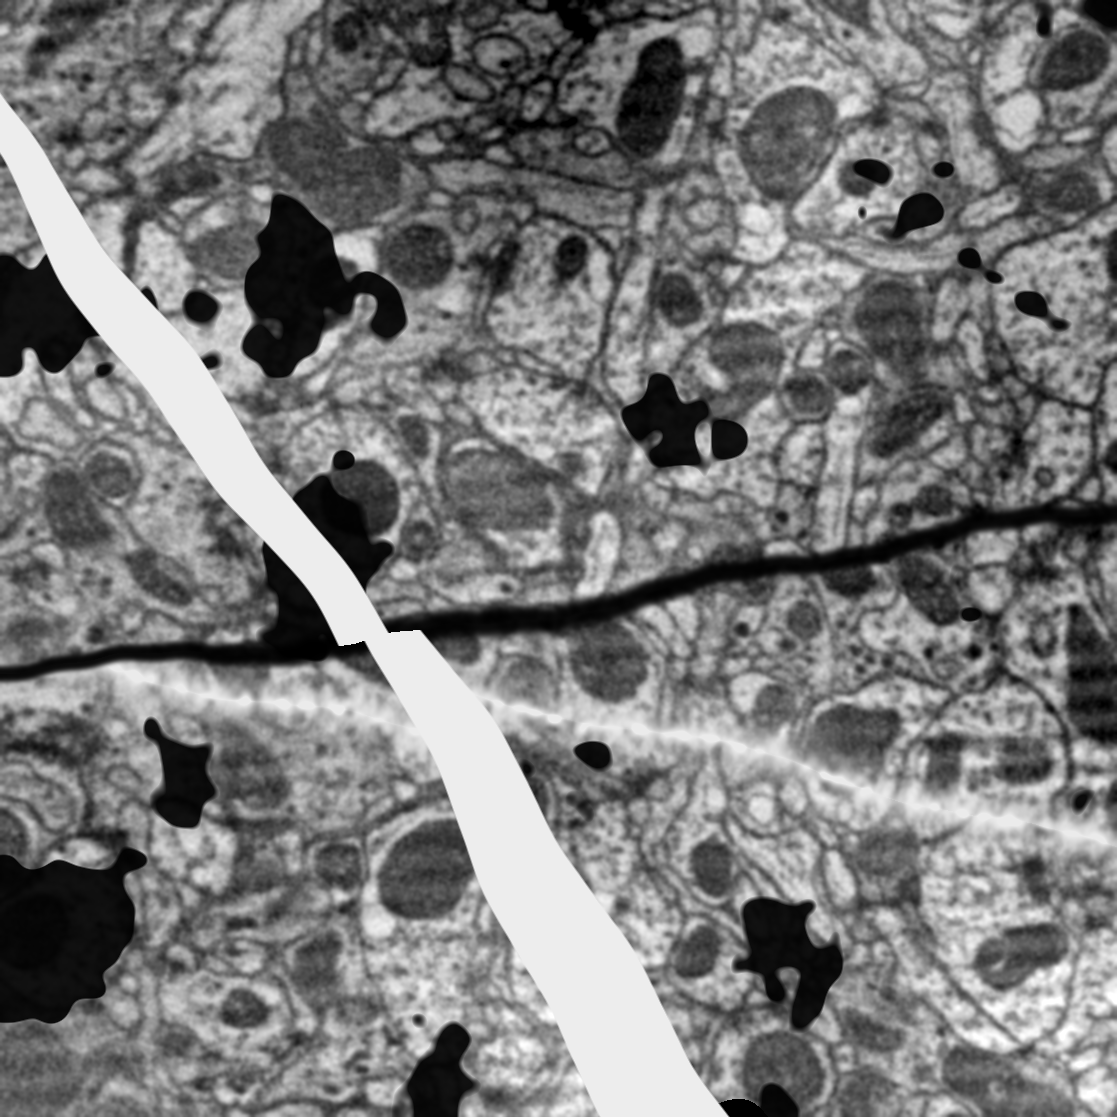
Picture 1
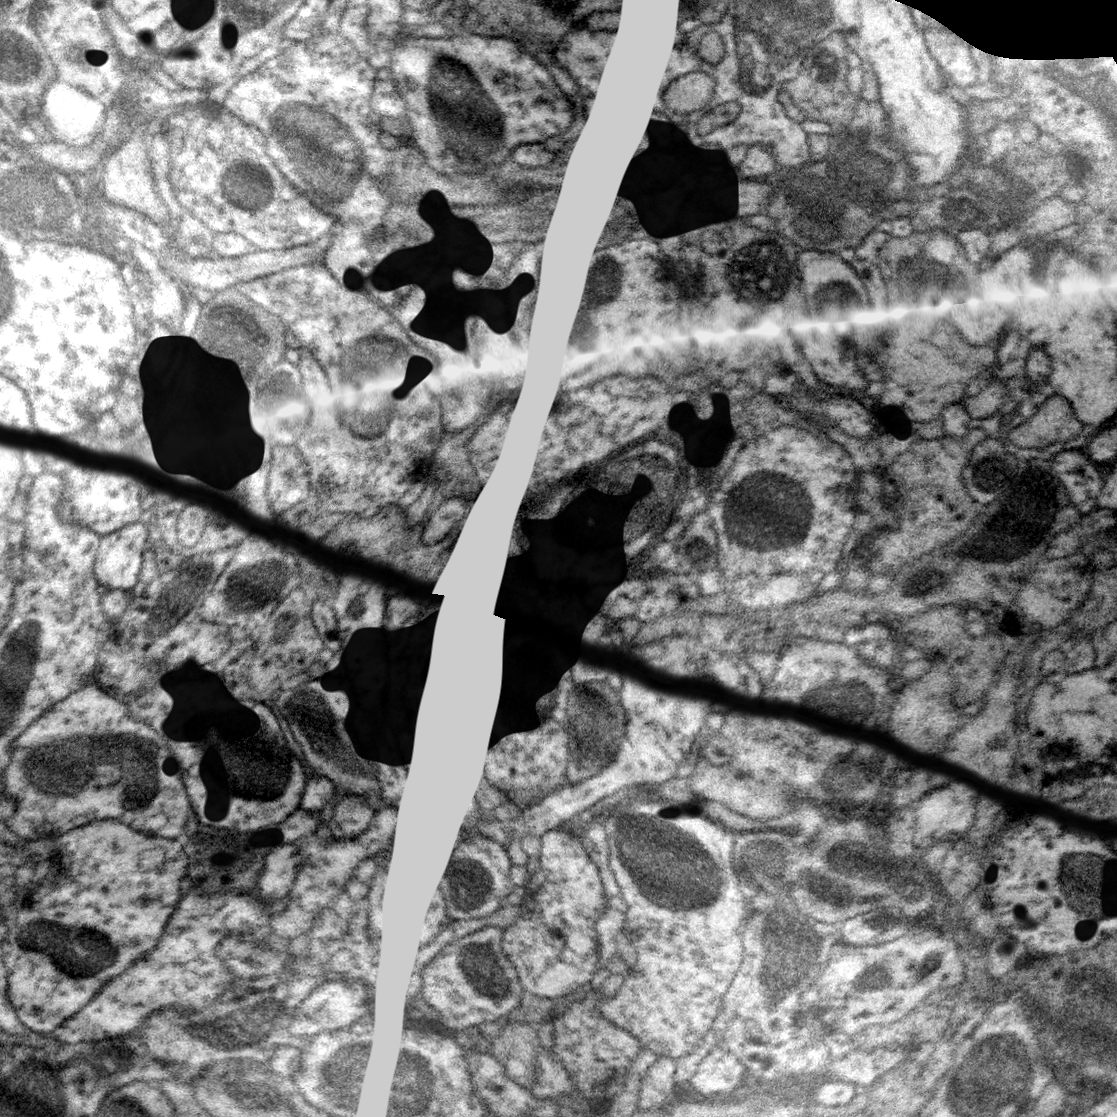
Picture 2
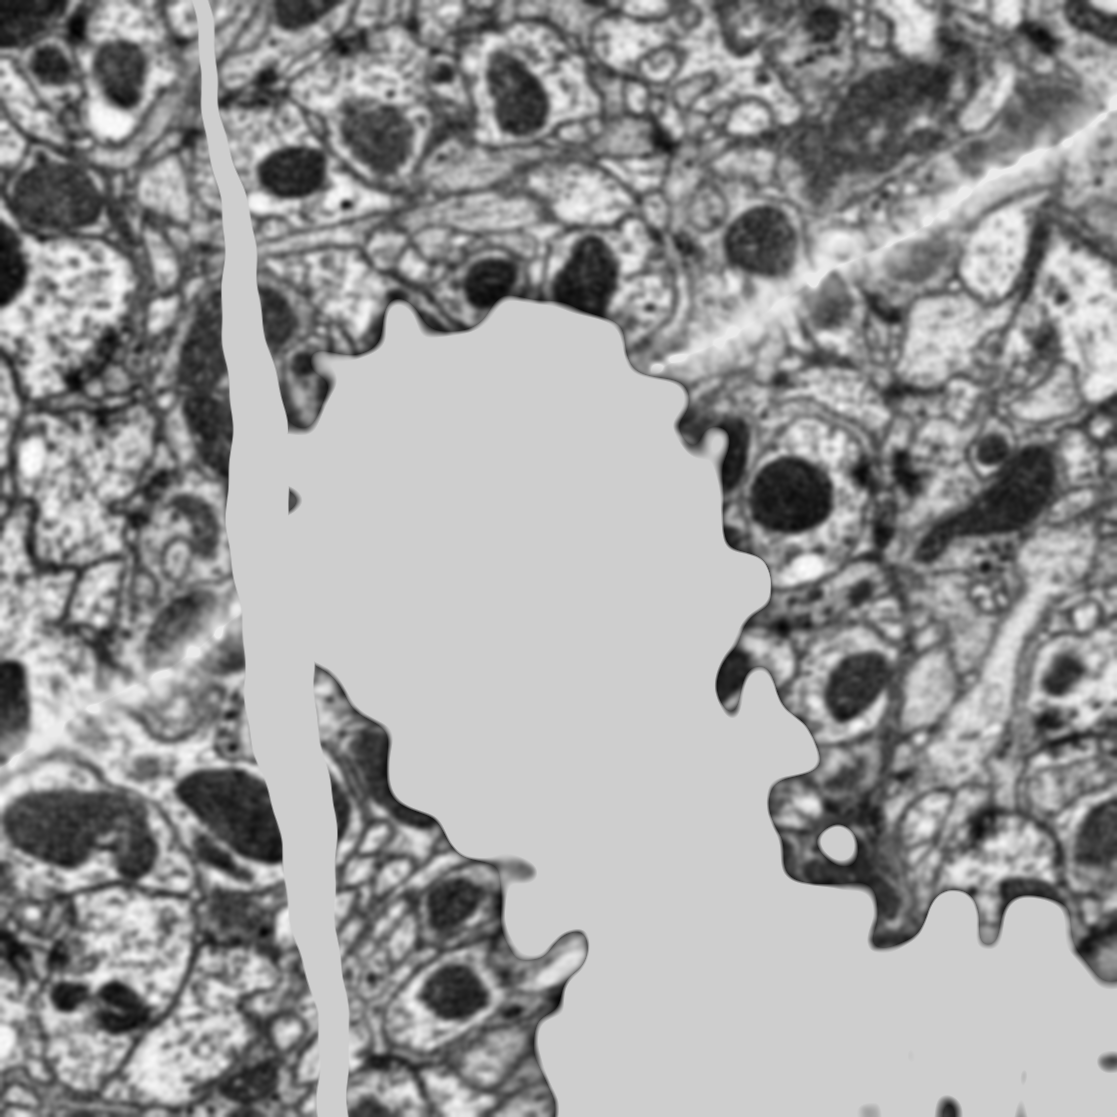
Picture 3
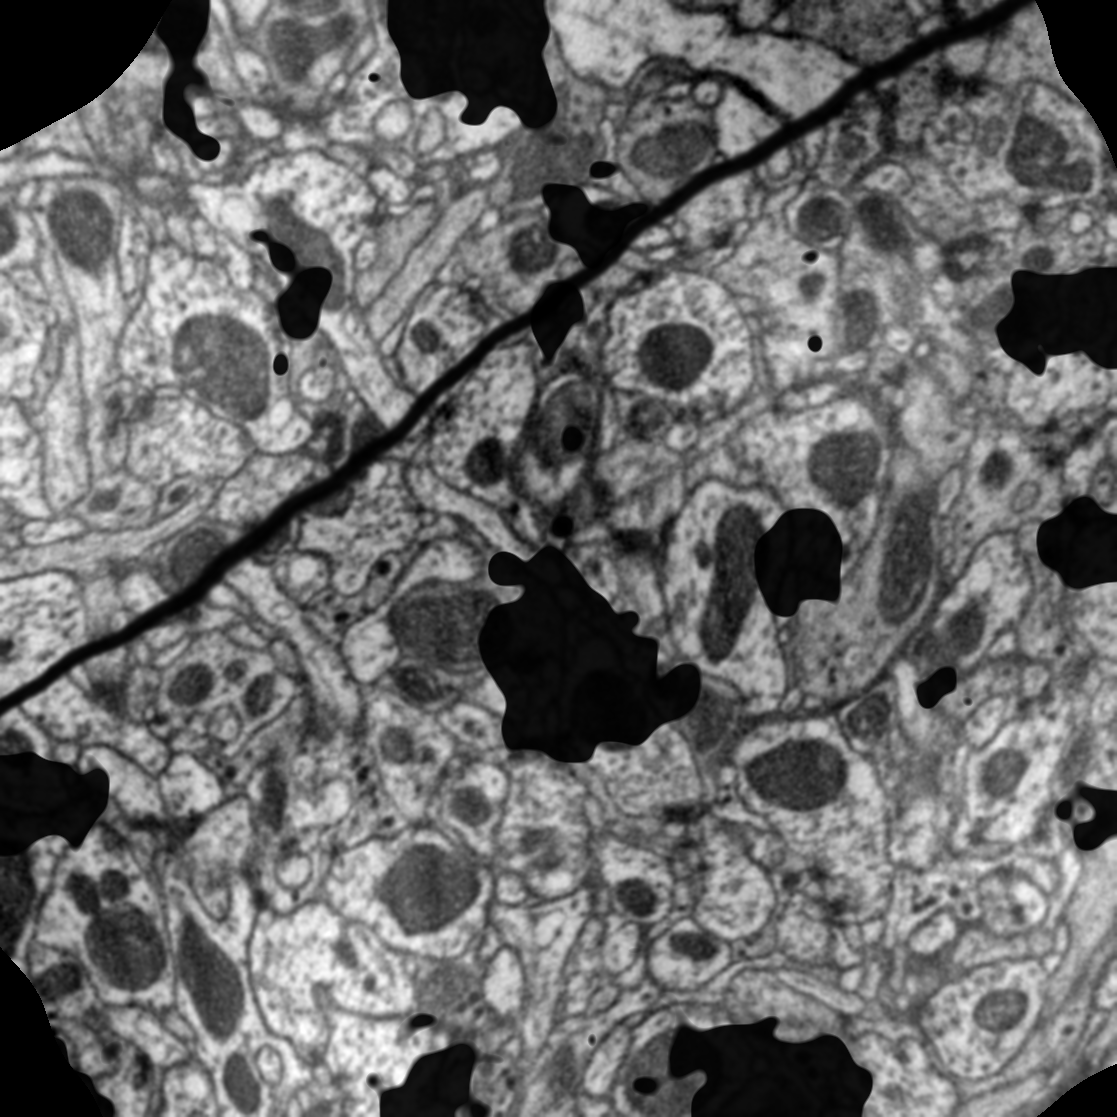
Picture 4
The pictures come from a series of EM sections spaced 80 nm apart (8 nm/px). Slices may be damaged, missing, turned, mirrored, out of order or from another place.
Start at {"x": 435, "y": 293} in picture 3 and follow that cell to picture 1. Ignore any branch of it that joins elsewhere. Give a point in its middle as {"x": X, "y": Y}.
{"x": 686, "y": 304}

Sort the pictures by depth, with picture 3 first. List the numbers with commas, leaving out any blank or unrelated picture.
3, 2, 1, 4

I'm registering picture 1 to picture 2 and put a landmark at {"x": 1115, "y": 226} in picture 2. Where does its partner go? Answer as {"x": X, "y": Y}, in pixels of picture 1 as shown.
{"x": 4, "y": 215}

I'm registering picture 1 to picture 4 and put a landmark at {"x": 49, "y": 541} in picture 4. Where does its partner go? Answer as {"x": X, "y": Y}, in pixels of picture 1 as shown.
{"x": 1008, "y": 212}

